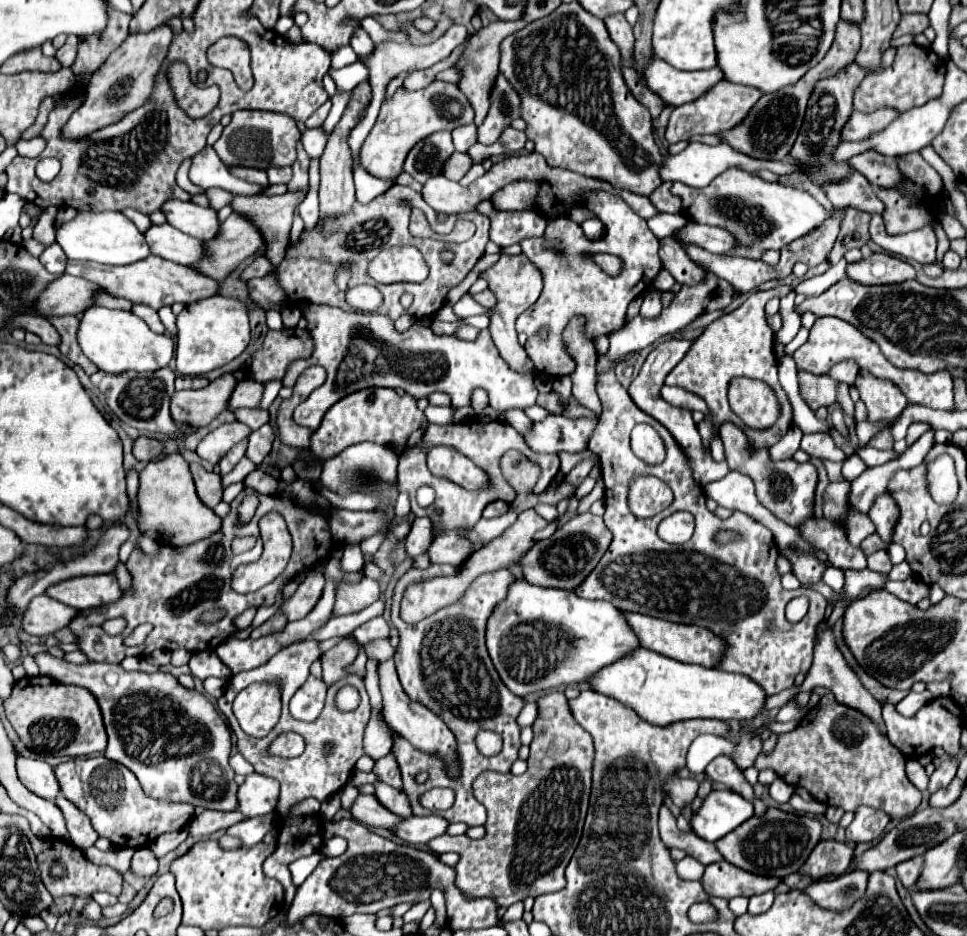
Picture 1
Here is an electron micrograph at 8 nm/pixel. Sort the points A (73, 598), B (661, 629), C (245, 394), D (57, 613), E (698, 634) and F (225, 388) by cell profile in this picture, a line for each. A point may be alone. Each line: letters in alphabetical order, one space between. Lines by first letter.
A
B E
C
D
F

